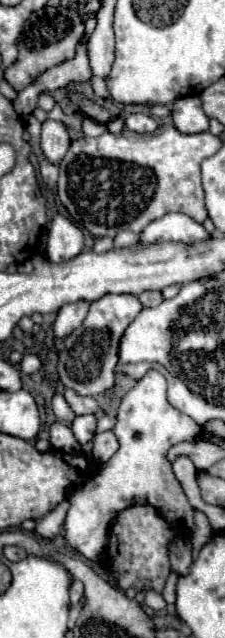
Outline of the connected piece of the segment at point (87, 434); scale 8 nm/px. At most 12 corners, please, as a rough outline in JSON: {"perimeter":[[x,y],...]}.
{"perimeter":[[77,416],[71,430],[79,444],[91,442],[97,430],[95,416]]}

